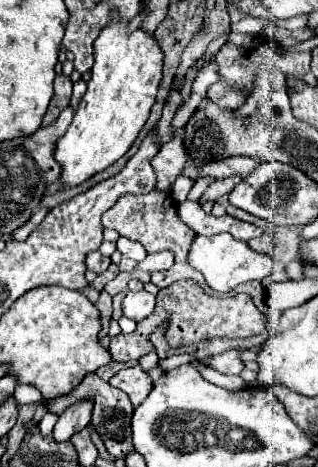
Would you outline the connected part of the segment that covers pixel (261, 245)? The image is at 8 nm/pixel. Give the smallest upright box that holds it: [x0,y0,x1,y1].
[247,233,274,254]

